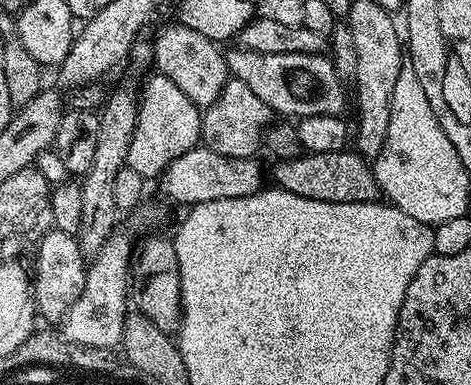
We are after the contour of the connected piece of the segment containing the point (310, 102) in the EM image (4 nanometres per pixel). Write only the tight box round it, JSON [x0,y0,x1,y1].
[227,47,350,119]

